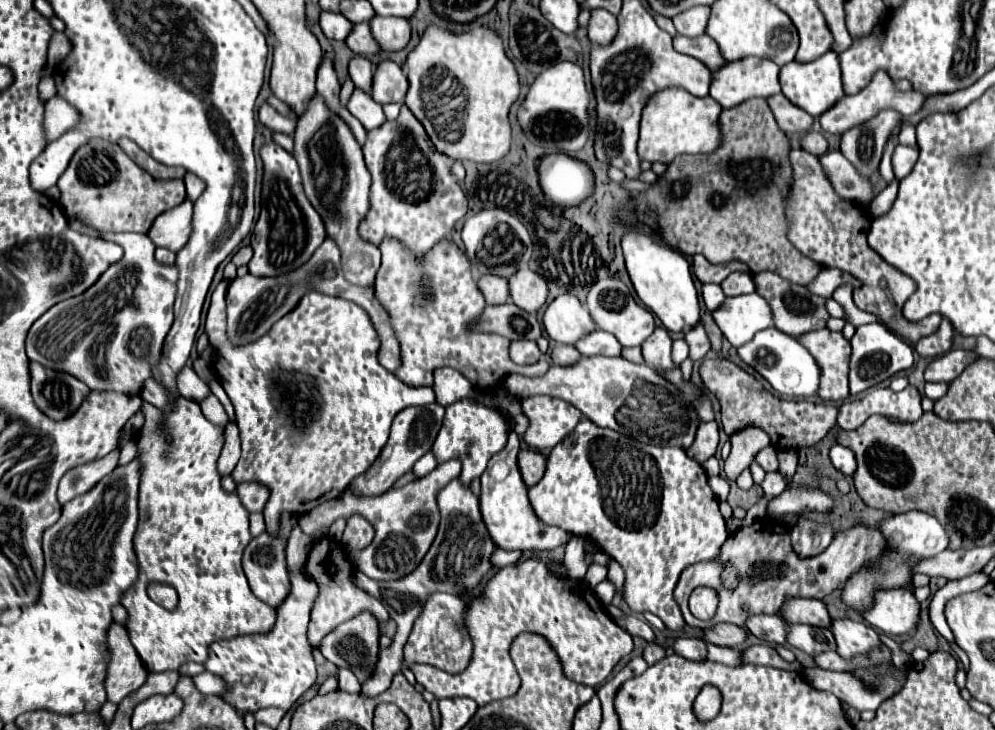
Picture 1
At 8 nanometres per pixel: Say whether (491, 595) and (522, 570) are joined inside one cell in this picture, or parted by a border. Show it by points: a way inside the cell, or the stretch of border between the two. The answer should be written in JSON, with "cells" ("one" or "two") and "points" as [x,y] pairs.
{"cells":"one","points":[[494,592],[517,583]]}

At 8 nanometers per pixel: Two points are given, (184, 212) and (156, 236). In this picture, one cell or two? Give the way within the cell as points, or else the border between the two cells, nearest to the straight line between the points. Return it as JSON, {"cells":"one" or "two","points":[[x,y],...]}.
{"cells":"one","points":[[169,227]]}

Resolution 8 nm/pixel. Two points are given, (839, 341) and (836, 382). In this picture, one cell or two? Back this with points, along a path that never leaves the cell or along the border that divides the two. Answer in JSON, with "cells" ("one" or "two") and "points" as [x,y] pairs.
{"cells":"one","points":[[839,362]]}

